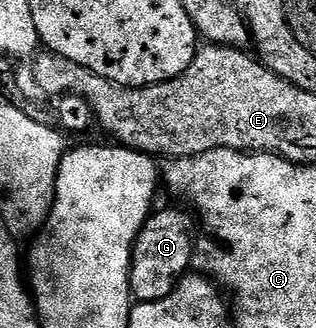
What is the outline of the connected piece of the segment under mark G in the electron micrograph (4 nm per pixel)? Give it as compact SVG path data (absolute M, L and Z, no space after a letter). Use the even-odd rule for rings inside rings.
M177 207L171 208L170 211L157 209L143 225L133 246L133 260L129 270L129 290L137 303L163 301L163 297L171 297L177 283L185 278L194 266L199 223L188 210L186 211L180 211Z

